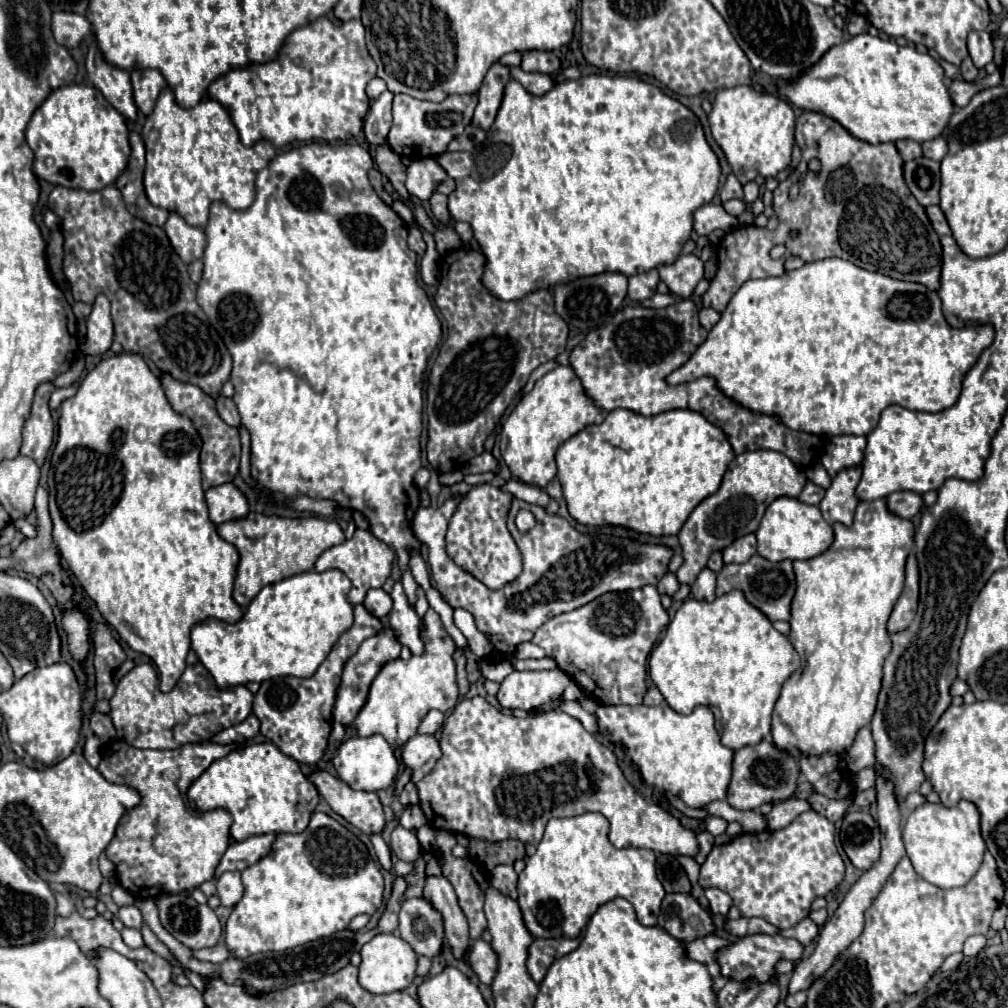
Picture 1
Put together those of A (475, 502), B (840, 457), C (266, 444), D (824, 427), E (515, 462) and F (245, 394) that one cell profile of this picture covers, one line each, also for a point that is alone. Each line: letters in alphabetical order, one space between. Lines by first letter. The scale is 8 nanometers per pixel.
A
B
C F
D
E

